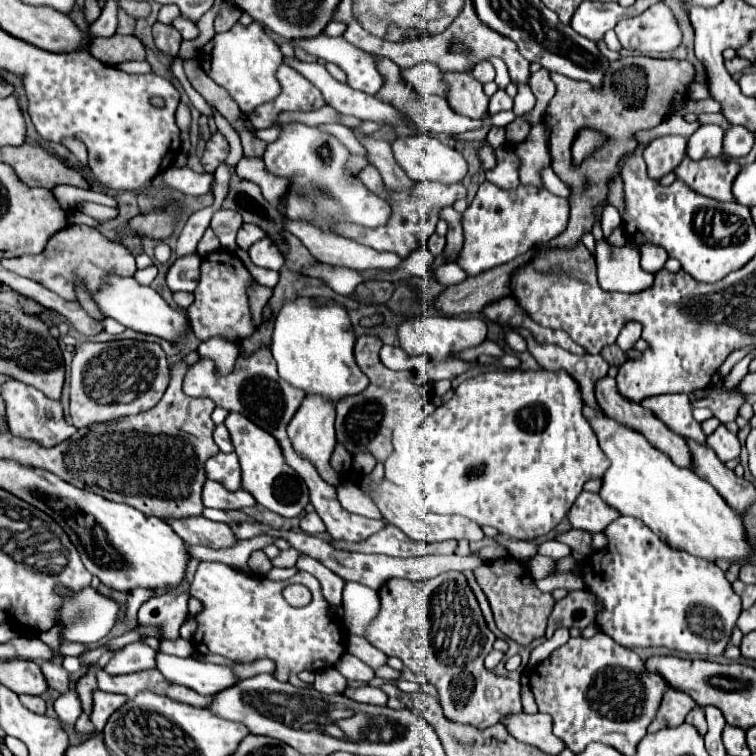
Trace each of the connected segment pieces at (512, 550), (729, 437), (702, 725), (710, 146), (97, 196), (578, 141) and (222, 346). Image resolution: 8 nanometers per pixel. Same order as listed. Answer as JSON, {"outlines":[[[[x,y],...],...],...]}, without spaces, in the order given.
{"outlines":[[[[497,536],[497,542],[501,546],[505,546],[509,550],[509,554],[513,556],[519,556],[519,558],[529,558],[529,556],[535,556],[535,548],[537,544],[535,542],[521,542],[521,540],[513,540],[509,536]]],[[[723,424],[707,436],[707,446],[717,452],[719,458],[737,458],[741,444],[735,434],[731,434]]],[[[695,706],[689,714],[687,714],[687,722],[697,726],[701,734],[705,734],[705,728],[707,728],[707,722],[705,722],[705,716],[703,716],[703,710],[699,706]]],[[[715,124],[699,126],[689,138],[687,138],[687,156],[691,160],[703,160],[703,158],[715,158],[721,154],[721,140],[723,140],[723,128]]],[[[55,186],[53,194],[63,210],[71,210],[77,206],[77,202],[83,202],[83,200],[105,204],[105,206],[115,206],[115,198],[101,194],[101,192],[95,192],[95,190],[81,190],[75,186]]],[[[581,128],[573,140],[573,146],[571,146],[571,164],[579,166],[585,158],[589,158],[607,140],[609,140],[609,136],[603,134],[601,130]]],[[[207,340],[197,350],[201,360],[211,360],[215,364],[215,370],[227,372],[235,368],[235,360],[239,354],[239,346],[227,340]]]]}

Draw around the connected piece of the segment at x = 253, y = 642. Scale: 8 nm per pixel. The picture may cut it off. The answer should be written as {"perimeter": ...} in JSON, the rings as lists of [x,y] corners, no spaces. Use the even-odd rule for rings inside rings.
{"perimeter":[[[199,562],[191,582],[191,596],[203,602],[203,612],[197,616],[197,632],[193,636],[197,652],[219,654],[241,664],[269,658],[275,662],[273,676],[279,682],[287,682],[291,674],[303,670],[319,672],[331,668],[345,652],[345,644],[341,644],[341,628],[327,614],[327,600],[321,592],[321,584],[305,570],[299,570],[289,580],[273,582],[265,576],[243,574],[221,562]],[[293,582],[305,584],[313,594],[311,604],[305,608],[289,606],[281,594],[283,588]]]}

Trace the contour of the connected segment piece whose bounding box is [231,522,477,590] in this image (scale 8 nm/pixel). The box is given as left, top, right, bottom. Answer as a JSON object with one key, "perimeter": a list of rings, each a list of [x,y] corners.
{"perimeter":[[[253,522],[253,524],[231,524],[235,536],[239,540],[247,540],[247,538],[253,538],[257,534],[263,534],[263,532],[269,532],[269,534],[275,534],[275,536],[281,536],[281,538],[287,538],[291,542],[291,546],[315,560],[319,560],[323,566],[327,566],[329,570],[333,570],[337,576],[341,576],[343,580],[353,580],[353,582],[361,582],[369,588],[381,588],[381,584],[385,584],[385,580],[389,578],[407,578],[407,580],[431,580],[433,576],[441,574],[441,572],[447,572],[447,570],[473,570],[477,568],[477,562],[473,560],[473,554],[469,556],[411,556],[411,558],[393,558],[393,556],[387,556],[387,554],[361,554],[361,552],[345,552],[345,550],[337,550],[333,548],[329,542],[317,538],[317,536],[311,536],[311,534],[305,534],[305,532],[283,532],[283,530],[273,530],[265,524],[259,524],[259,522]]]}

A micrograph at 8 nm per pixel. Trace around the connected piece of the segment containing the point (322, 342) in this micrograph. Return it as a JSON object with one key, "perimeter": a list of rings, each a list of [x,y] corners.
{"perimeter":[[[299,298],[281,308],[275,320],[271,352],[277,360],[279,376],[305,394],[319,394],[337,402],[345,396],[357,396],[369,384],[353,358],[355,336],[347,312],[337,304],[317,306],[309,298]]]}

